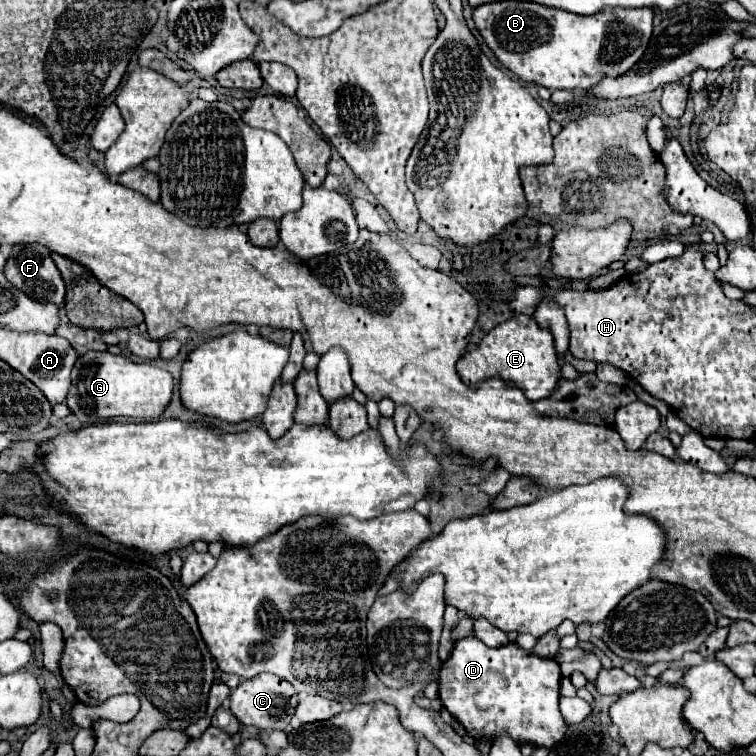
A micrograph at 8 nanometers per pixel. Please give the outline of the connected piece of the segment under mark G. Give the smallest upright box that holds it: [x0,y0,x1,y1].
[66,352,172,424]

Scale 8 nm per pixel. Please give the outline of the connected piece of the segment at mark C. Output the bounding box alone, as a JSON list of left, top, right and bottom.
[230,674,298,730]

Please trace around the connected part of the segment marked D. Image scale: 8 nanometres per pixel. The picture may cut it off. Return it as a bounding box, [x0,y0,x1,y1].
[438,634,568,748]

